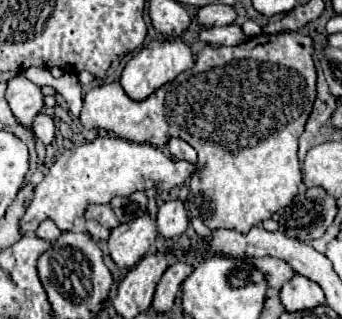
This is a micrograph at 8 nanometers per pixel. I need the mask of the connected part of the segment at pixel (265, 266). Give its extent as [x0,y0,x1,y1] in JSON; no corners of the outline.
[246,256,294,290]

